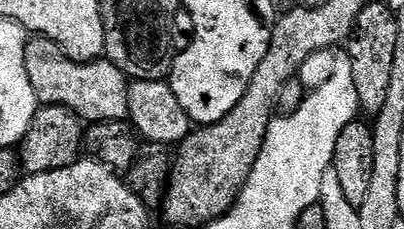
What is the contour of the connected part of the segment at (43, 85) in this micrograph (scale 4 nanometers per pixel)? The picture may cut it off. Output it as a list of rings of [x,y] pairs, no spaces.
[[[34,35],[26,42],[24,67],[28,67],[28,83],[32,83],[34,94],[42,105],[62,105],[86,123],[125,121],[130,116],[130,81],[110,61],[73,61],[68,59],[68,55],[64,55],[64,51],[56,43],[52,43],[47,37]]]

